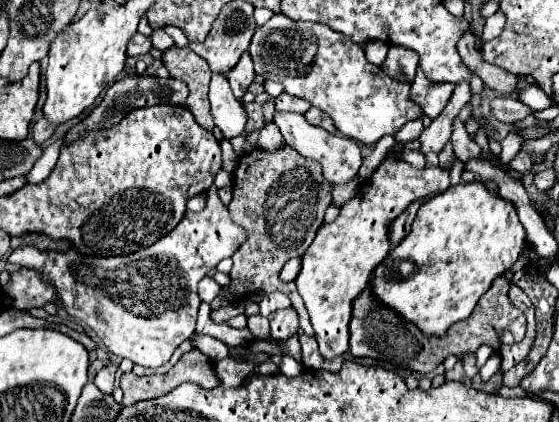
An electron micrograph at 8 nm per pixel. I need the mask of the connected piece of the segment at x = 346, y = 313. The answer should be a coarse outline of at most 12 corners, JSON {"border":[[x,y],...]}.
{"border":[[386,157],[302,255],[296,287],[324,359],[388,225],[450,187],[448,167]]}

